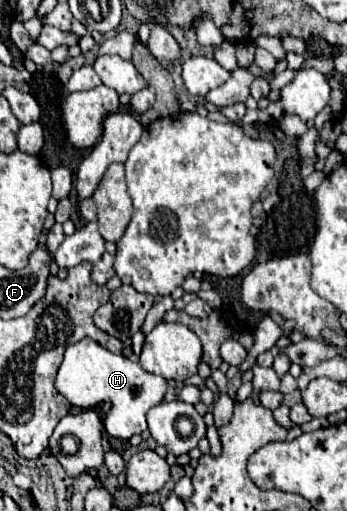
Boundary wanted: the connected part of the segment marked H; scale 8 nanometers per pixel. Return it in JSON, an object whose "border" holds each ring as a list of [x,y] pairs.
{"border":[[[85,337],[65,349],[55,387],[71,405],[81,409],[93,409],[103,401],[111,401],[113,407],[103,417],[107,433],[115,439],[131,439],[133,435],[141,435],[147,429],[145,415],[153,405],[163,401],[167,381],[161,375],[147,373],[139,363],[127,359],[125,355],[115,355],[97,341]]]}

